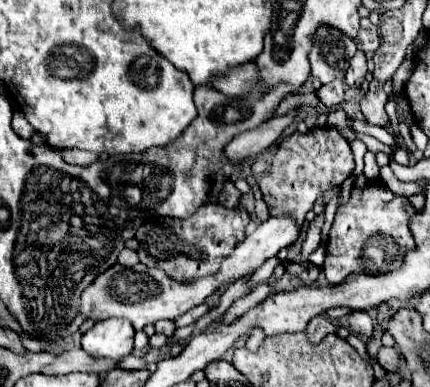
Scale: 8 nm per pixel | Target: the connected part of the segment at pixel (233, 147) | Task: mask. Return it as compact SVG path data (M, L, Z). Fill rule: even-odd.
M289 112L287 116L277 116L271 118L267 122L263 122L261 126L243 132L239 136L235 136L227 146L225 146L225 158L233 164L239 164L241 160L255 156L259 152L263 152L265 148L269 148L279 136L281 132L291 124L291 120L295 118L295 112Z

